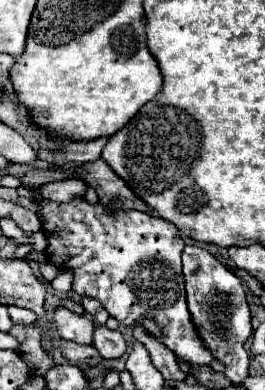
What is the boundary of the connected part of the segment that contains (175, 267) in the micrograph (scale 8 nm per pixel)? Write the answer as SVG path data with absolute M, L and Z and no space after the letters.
M38 197L34 203L48 239L46 257L56 269L72 271L72 289L76 293L98 299L110 317L128 329L142 325L146 333L162 341L176 357L188 363L206 365L214 361L214 357L202 349L186 309L180 261L184 241L170 221L142 211L106 213L100 201L88 203L82 197L68 203Z

